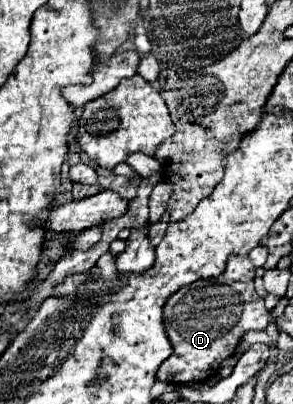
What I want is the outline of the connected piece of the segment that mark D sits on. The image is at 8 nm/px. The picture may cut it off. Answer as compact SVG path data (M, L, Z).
M231 255L225 271L217 279L209 279L203 287L181 287L163 307L163 325L171 341L173 353L159 367L159 381L183 385L201 383L213 377L221 363L231 357L249 329L265 329L269 311L253 287L255 267L247 255Z

